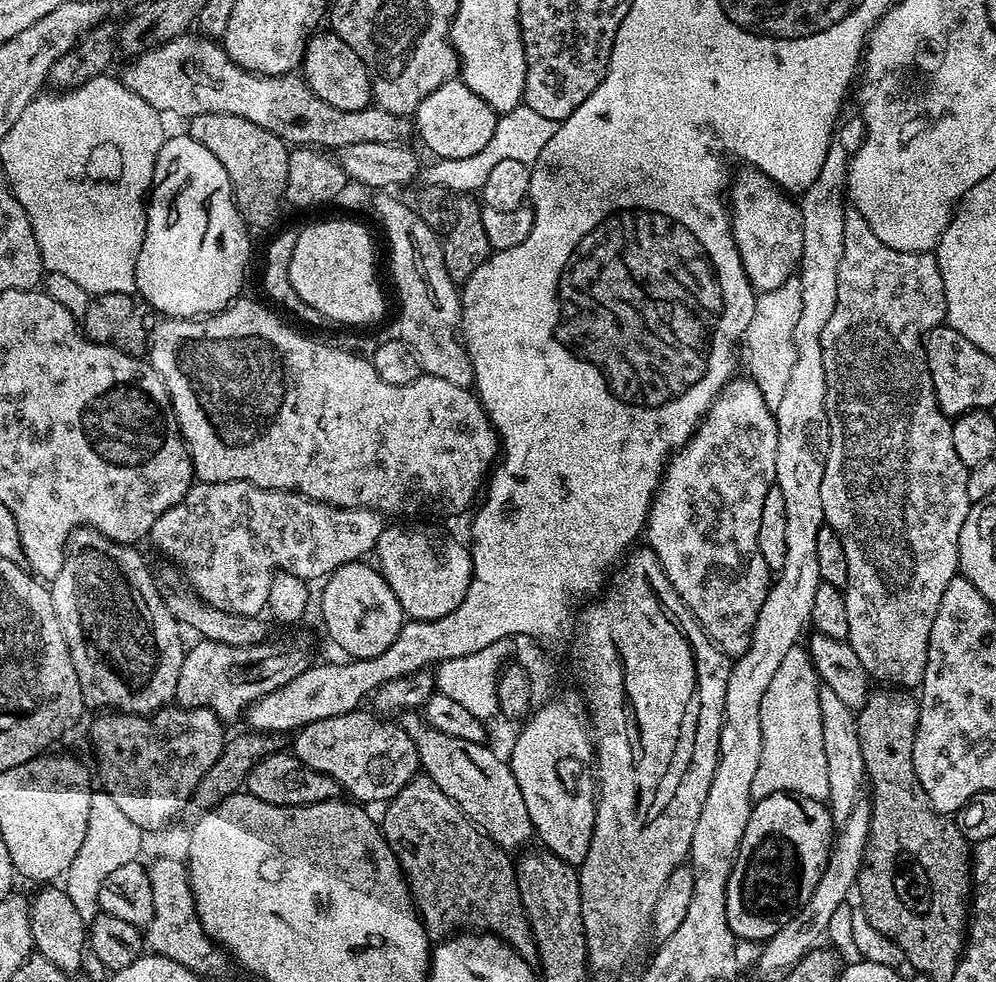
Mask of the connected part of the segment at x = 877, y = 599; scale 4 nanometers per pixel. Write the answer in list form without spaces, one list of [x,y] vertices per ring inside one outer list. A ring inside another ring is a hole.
[[[849,207],[846,211],[846,238],[842,246],[842,266],[838,266],[838,302],[834,302],[834,314],[830,317],[830,322],[826,322],[826,330],[822,330],[822,362],[826,362],[826,414],[828,415],[828,425],[830,426],[830,454],[826,458],[826,474],[822,474],[822,510],[824,511],[824,522],[827,527],[833,528],[842,538],[842,547],[846,549],[846,566],[848,567],[848,587],[843,589],[844,601],[846,602],[846,619],[850,621],[850,630],[846,643],[858,654],[858,662],[867,670],[869,677],[873,681],[883,682],[888,686],[899,686],[904,690],[912,690],[924,683],[926,674],[926,658],[928,657],[928,639],[930,630],[934,626],[934,618],[938,618],[938,606],[942,606],[942,594],[946,594],[946,586],[960,572],[960,559],[958,558],[958,534],[962,534],[962,522],[966,522],[966,514],[972,509],[973,501],[966,494],[966,482],[968,481],[967,466],[958,458],[958,453],[954,450],[954,438],[952,437],[952,420],[944,415],[943,410],[938,406],[938,398],[934,394],[934,382],[930,378],[930,366],[926,362],[924,353],[924,338],[930,330],[941,327],[945,323],[946,314],[946,290],[942,282],[942,274],[938,270],[938,262],[932,254],[913,254],[911,252],[899,252],[886,242],[878,239],[878,234],[870,230],[870,222],[858,214],[858,210]]]

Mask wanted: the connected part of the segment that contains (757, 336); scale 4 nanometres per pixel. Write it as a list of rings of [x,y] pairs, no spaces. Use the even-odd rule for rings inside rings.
[[[799,279],[787,280],[778,290],[761,292],[754,306],[754,318],[746,333],[748,344],[748,368],[750,378],[762,390],[762,398],[768,407],[776,409],[786,394],[786,382],[790,382],[790,370],[794,370],[794,326],[802,314],[802,286]]]

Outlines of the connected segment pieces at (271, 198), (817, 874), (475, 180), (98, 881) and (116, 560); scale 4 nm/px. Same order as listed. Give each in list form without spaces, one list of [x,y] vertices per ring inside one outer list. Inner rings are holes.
[[[198,114],[187,124],[187,135],[202,142],[222,162],[226,174],[230,174],[232,193],[245,225],[253,229],[270,227],[280,216],[280,204],[285,203],[289,145],[270,130],[262,130],[262,126],[254,126],[254,122],[234,114]]]
[[[775,792],[766,798],[755,801],[752,805],[752,813],[750,814],[750,822],[746,822],[746,834],[742,834],[740,839],[740,849],[736,855],[736,860],[732,864],[730,870],[730,878],[726,886],[726,922],[730,926],[730,930],[736,936],[737,941],[759,940],[765,942],[786,927],[787,922],[803,904],[807,902],[811,895],[814,894],[814,888],[818,886],[819,880],[822,878],[824,868],[828,864],[829,853],[834,845],[834,825],[832,823],[832,814],[821,801],[812,799],[811,796],[798,796],[790,792]]]
[[[522,102],[517,108],[503,113],[497,119],[490,142],[486,142],[486,146],[484,149],[478,150],[478,154],[470,154],[470,158],[433,159],[432,164],[425,163],[421,167],[419,183],[446,186],[446,190],[457,194],[479,193],[483,189],[490,170],[494,170],[494,166],[498,166],[498,162],[502,162],[505,158],[529,166],[535,164],[536,159],[542,154],[542,150],[546,150],[546,142],[550,142],[550,138],[554,138],[557,127],[557,121],[542,118],[542,114],[530,110],[527,104]]]
[[[106,790],[93,791],[82,847],[64,875],[65,892],[86,926],[92,924],[99,912],[102,882],[119,867],[141,857],[142,839],[144,833],[119,809],[118,802]]]
[[[75,528],[70,534],[64,561],[60,567],[60,573],[50,581],[50,591],[54,602],[54,614],[58,614],[58,622],[62,626],[62,634],[68,643],[70,658],[74,662],[74,670],[78,674],[78,686],[82,686],[84,703],[92,710],[111,710],[114,712],[127,712],[129,716],[149,716],[151,712],[157,712],[160,708],[167,708],[176,699],[178,690],[178,674],[182,674],[182,662],[186,651],[186,643],[180,637],[182,625],[176,621],[174,614],[166,610],[162,598],[156,589],[156,578],[153,569],[136,553],[137,549],[130,544],[119,544],[110,538],[103,536],[97,528]]]

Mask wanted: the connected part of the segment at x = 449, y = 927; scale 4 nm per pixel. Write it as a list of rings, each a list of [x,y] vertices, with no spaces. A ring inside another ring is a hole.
[[[425,774],[415,776],[385,808],[384,837],[398,858],[429,937],[447,938],[461,930],[475,930],[499,936],[523,960],[535,961],[536,943],[520,905],[513,857],[473,825]]]

